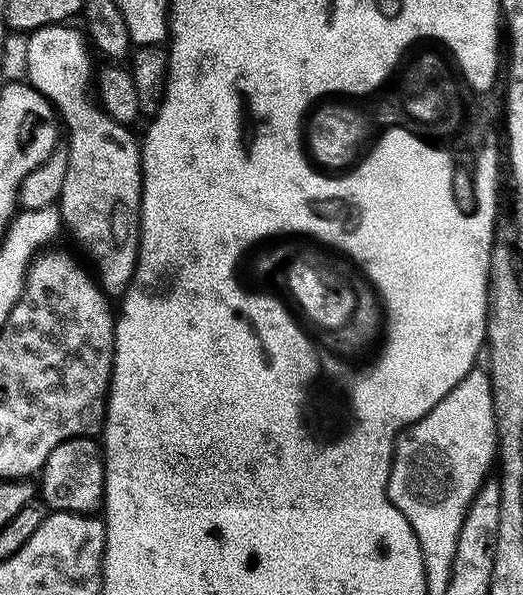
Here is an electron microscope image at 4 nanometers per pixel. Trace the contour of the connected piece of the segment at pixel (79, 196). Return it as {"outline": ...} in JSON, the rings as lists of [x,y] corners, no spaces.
{"outline":[[[55,24],[33,31],[26,42],[25,77],[56,107],[65,133],[70,133],[70,159],[60,197],[65,229],[70,229],[71,236],[94,261],[92,270],[99,286],[107,295],[118,296],[130,285],[138,263],[142,152],[139,139],[134,139],[123,123],[110,117],[101,105],[89,102],[86,85],[90,82],[90,54],[86,51],[87,39],[79,30],[73,30],[70,24]]]}

